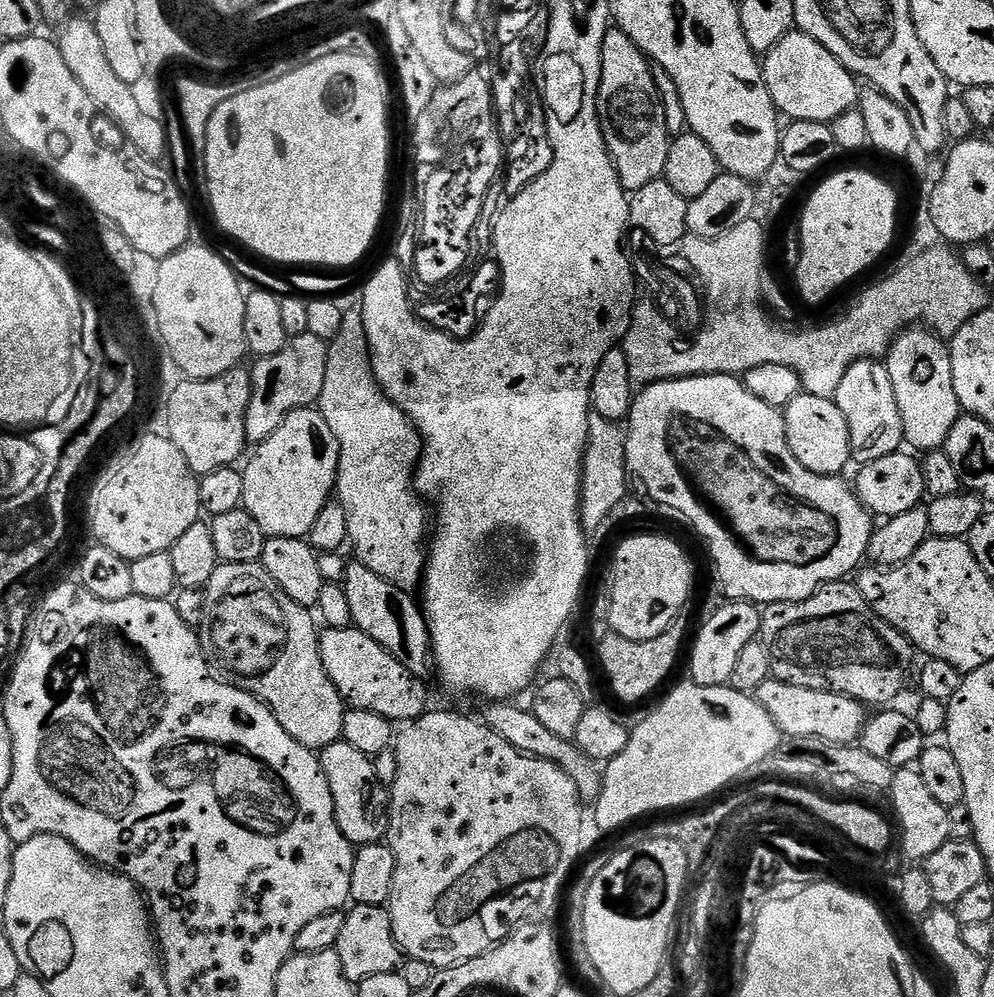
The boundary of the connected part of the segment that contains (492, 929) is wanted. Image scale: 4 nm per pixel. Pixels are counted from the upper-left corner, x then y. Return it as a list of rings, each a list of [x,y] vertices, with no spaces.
[[[425,711],[416,720],[407,721],[404,728],[395,733],[394,751],[398,758],[398,778],[390,785],[387,843],[394,854],[394,886],[390,890],[387,910],[394,926],[394,938],[401,953],[413,960],[428,963],[433,970],[453,968],[467,960],[478,958],[497,944],[507,940],[522,924],[540,922],[556,908],[556,899],[580,856],[584,844],[584,808],[578,786],[572,775],[554,762],[519,752],[502,734],[485,724],[483,719],[463,716],[460,712]]]

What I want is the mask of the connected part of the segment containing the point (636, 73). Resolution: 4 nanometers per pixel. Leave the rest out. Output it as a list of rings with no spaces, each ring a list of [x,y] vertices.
[[[615,26],[609,27],[602,42],[602,70],[596,109],[608,153],[612,155],[624,191],[631,194],[642,190],[646,182],[661,179],[670,137],[666,130],[666,114],[658,98],[658,86],[654,86],[652,64],[644,51]]]

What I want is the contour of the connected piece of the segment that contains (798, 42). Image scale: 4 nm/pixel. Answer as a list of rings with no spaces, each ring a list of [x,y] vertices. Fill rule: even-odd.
[[[788,32],[766,53],[762,60],[764,81],[770,90],[770,98],[776,103],[777,113],[789,115],[792,121],[805,120],[831,125],[842,114],[853,111],[860,99],[861,85],[857,77],[826,50],[814,38],[804,32]]]

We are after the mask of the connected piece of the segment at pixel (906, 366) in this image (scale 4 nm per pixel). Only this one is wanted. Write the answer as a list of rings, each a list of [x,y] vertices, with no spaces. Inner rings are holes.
[[[913,326],[892,341],[886,363],[890,382],[894,382],[894,398],[898,398],[898,414],[902,414],[904,444],[920,454],[943,449],[954,422],[962,415],[958,394],[954,394],[949,345],[935,332]]]

